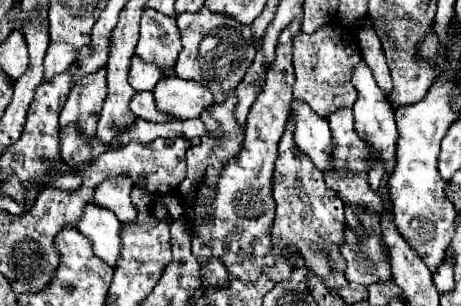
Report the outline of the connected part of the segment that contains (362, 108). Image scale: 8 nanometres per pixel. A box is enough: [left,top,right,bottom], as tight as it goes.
[351,61,397,189]

